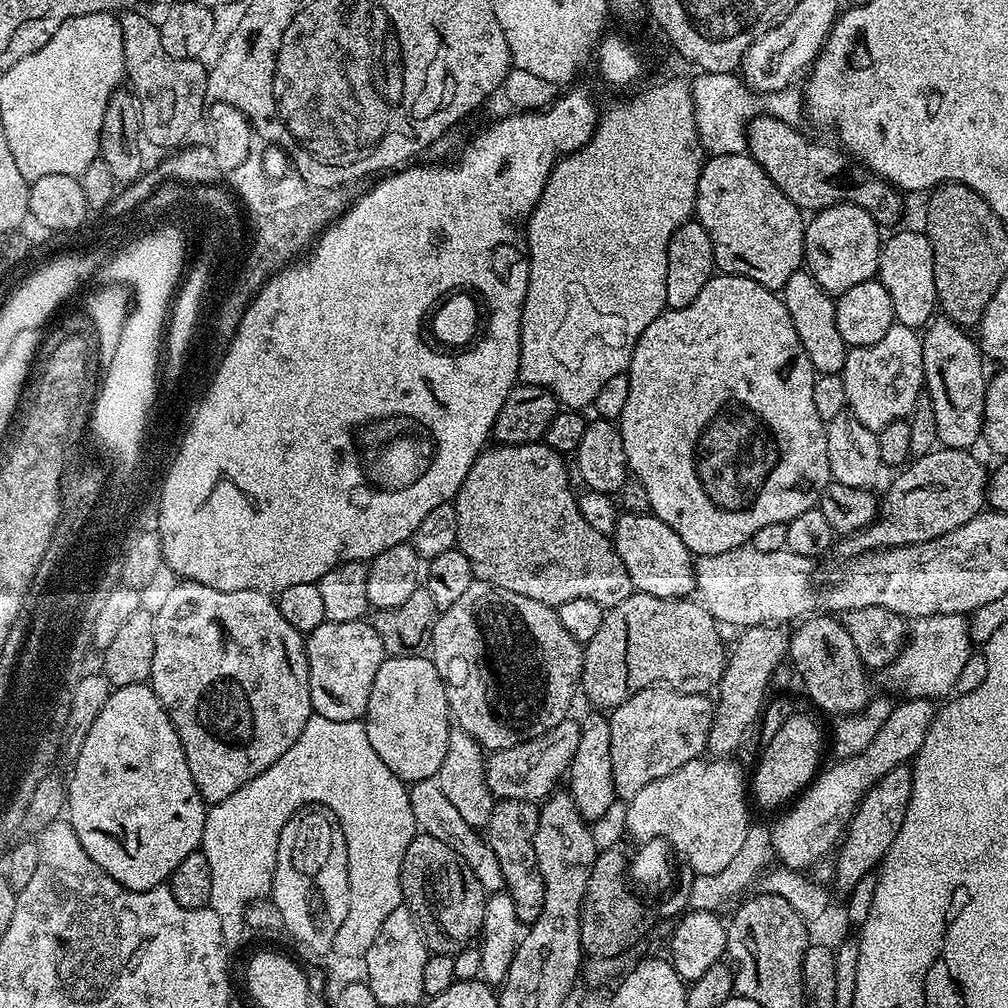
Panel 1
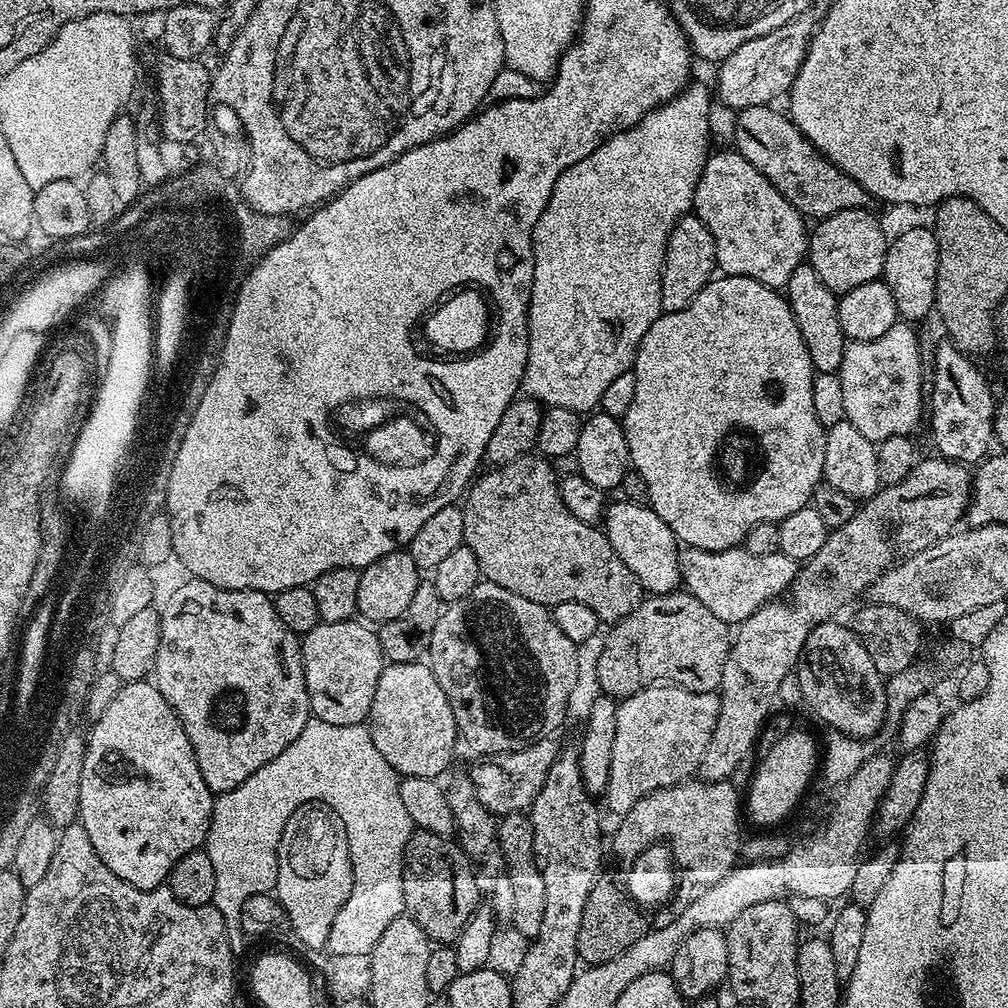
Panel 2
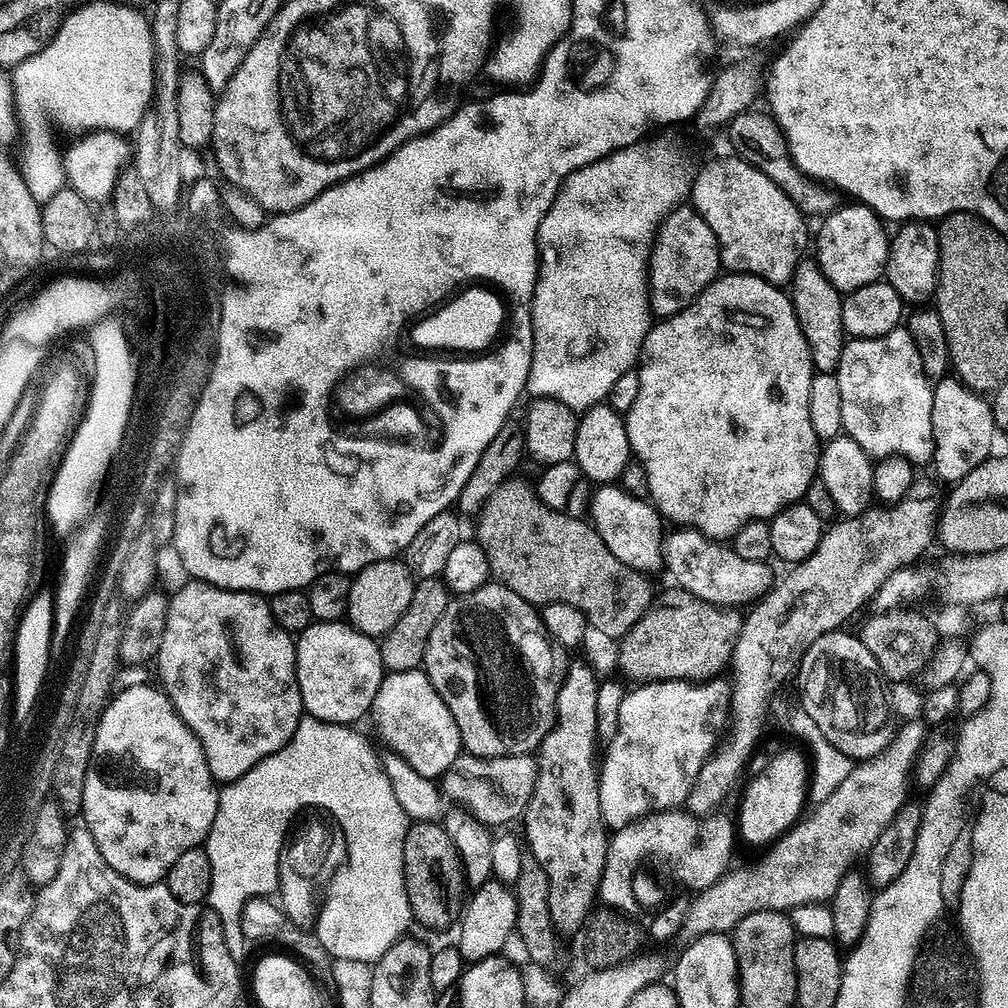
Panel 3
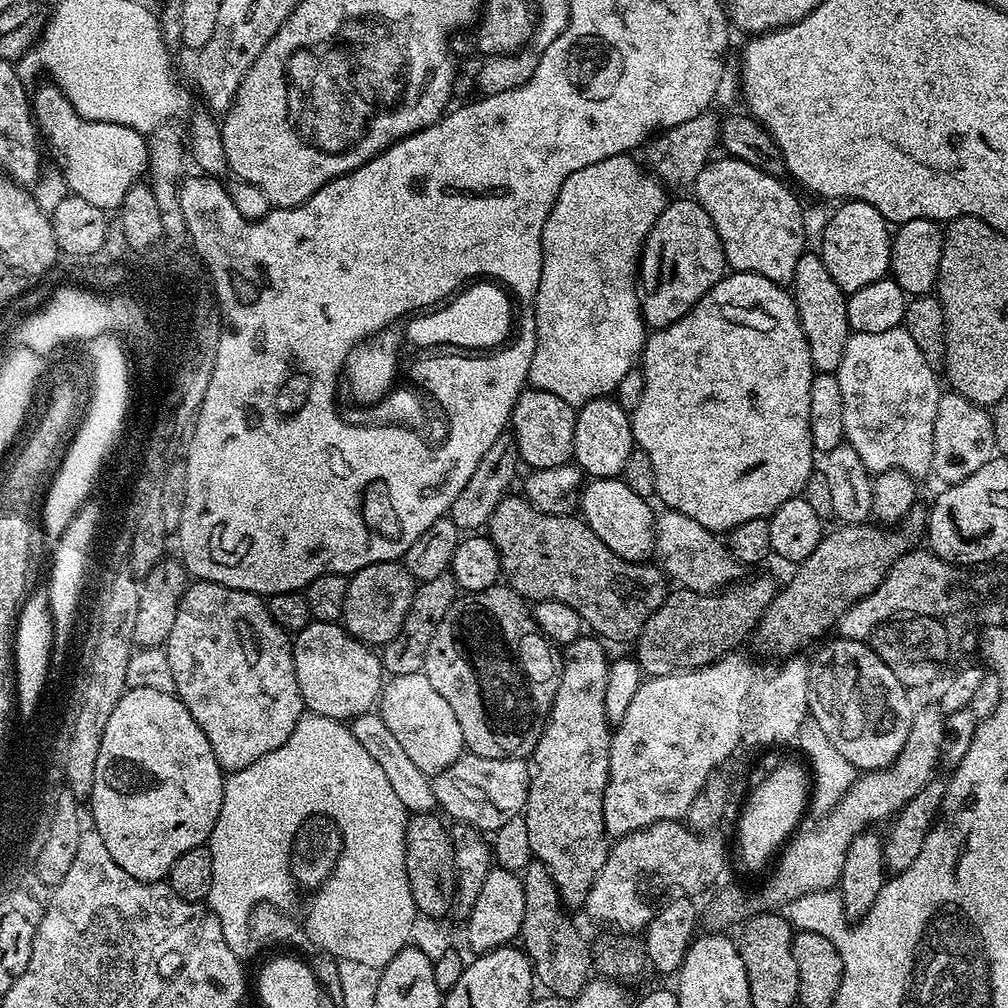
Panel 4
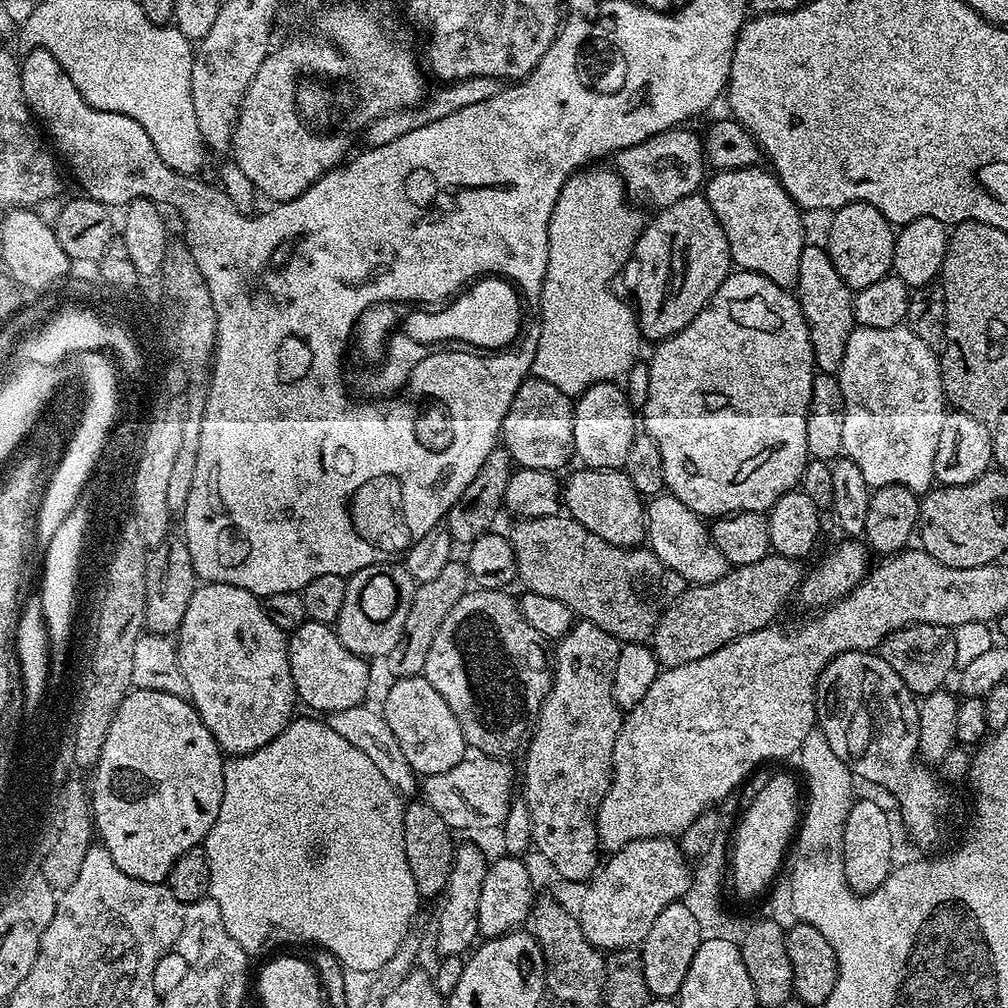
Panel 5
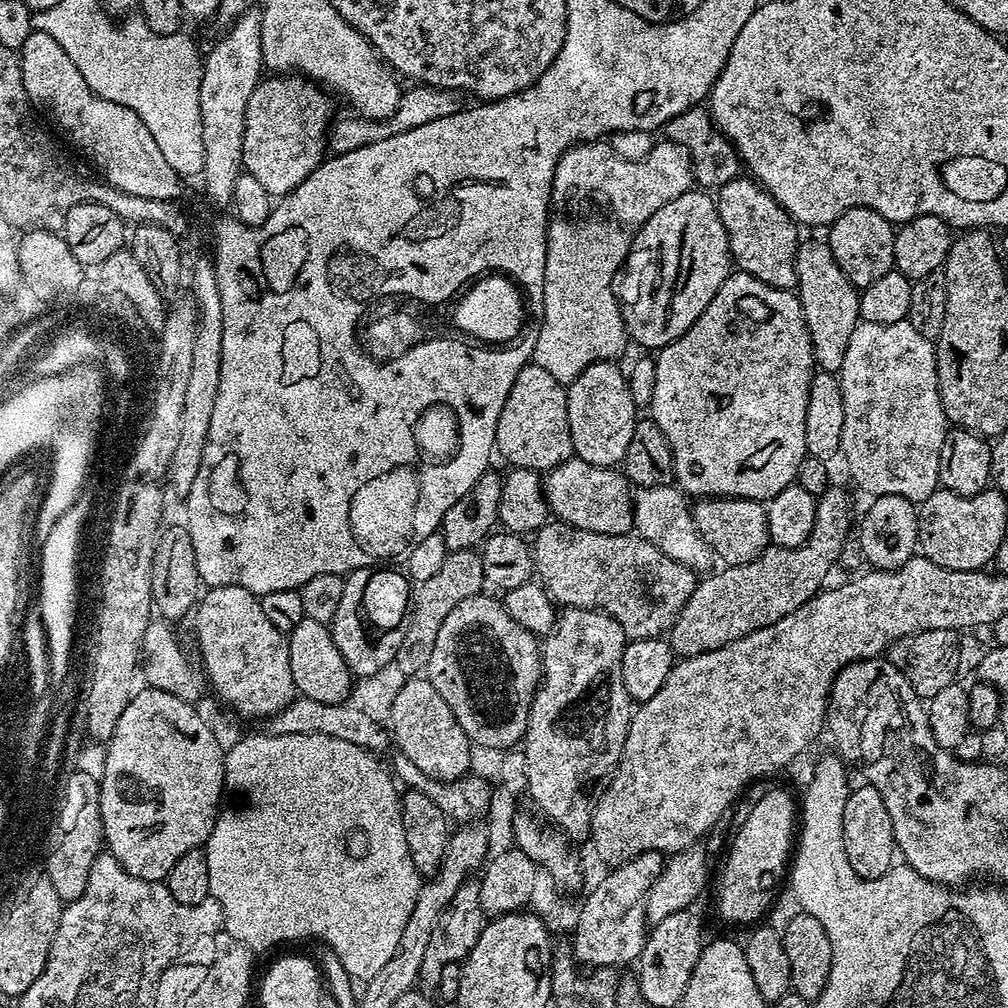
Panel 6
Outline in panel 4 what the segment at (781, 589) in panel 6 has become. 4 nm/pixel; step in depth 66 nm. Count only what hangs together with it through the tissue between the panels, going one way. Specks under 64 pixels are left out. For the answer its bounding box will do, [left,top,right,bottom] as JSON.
[634,576,778,677]

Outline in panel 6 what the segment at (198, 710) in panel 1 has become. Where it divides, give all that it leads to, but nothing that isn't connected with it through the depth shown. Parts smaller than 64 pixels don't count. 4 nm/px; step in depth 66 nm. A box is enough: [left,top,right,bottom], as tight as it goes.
[194,586,297,718]

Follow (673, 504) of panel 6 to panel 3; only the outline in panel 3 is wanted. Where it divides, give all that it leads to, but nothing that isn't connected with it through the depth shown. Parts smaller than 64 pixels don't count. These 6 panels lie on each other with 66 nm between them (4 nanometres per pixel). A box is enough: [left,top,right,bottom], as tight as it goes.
[664,527,774,606]

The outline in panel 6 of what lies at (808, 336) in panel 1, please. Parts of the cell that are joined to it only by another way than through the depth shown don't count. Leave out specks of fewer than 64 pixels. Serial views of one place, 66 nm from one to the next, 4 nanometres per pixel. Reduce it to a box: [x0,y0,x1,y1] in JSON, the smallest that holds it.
[796,239,861,373]

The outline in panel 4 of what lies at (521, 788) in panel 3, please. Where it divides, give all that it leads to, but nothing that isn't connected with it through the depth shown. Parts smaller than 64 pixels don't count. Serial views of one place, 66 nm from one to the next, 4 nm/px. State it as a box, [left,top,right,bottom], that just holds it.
[431,754,530,834]

